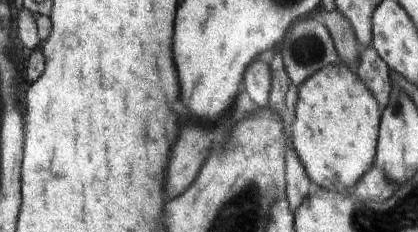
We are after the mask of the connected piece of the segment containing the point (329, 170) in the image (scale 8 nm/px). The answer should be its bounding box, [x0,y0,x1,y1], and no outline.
[290,63,382,194]

